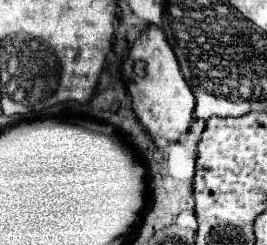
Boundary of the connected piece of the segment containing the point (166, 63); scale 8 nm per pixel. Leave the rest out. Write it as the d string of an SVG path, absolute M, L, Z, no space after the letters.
M147 27L143 35L135 41L135 45L129 49L129 53L147 65L145 77L133 77L127 79L129 93L133 95L133 111L143 125L145 133L157 141L163 139L167 143L181 141L183 135L189 133L189 127L193 123L193 109L195 109L195 97L185 83L179 63L175 59L175 53L171 51L163 31L159 27Z

